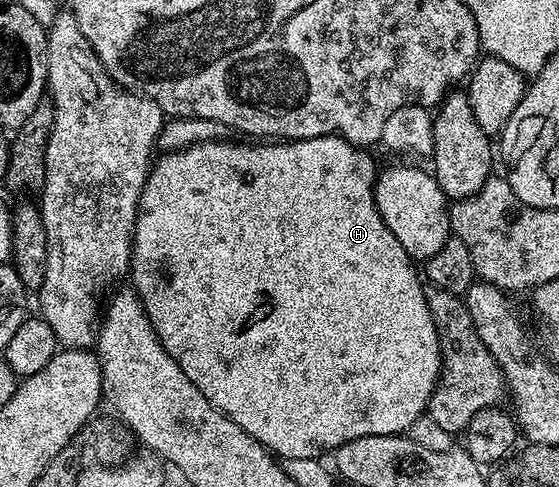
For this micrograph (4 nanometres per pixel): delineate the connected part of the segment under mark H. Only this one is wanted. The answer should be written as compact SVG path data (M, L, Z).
M326 135L325 137L313 137L312 139L293 139L290 141L239 141L243 143L231 143L232 141L216 141L214 143L194 143L191 147L186 147L184 151L168 151L160 154L154 160L151 172L147 175L145 189L141 193L139 202L139 212L135 222L135 237L131 241L131 275L130 286L133 288L139 300L143 302L145 313L161 345L163 351L177 361L181 373L205 393L205 397L221 413L225 413L249 437L253 437L259 444L267 448L272 455L280 460L296 459L297 457L313 457L314 459L326 456L334 452L336 448L345 445L346 442L355 438L369 437L370 435L400 435L410 432L411 426L419 419L424 418L427 410L427 402L431 399L431 394L435 392L435 382L439 380L439 366L441 365L441 353L439 352L439 342L437 341L437 329L433 325L433 317L429 313L429 305L425 301L424 280L415 272L416 264L401 249L401 244L397 242L397 237L389 233L385 221L375 204L375 180L377 178L377 166L370 159L368 152L362 147L354 147L349 141L345 141L339 135Z

